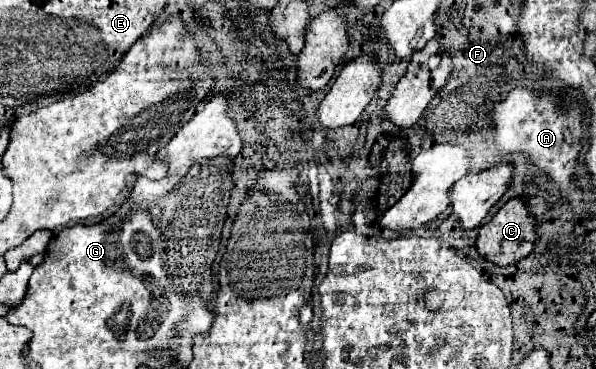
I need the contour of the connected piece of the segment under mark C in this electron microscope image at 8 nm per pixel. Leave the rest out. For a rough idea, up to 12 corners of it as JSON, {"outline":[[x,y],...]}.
{"outline":[[509,199],[479,229],[479,253],[497,265],[525,259],[537,219]]}

